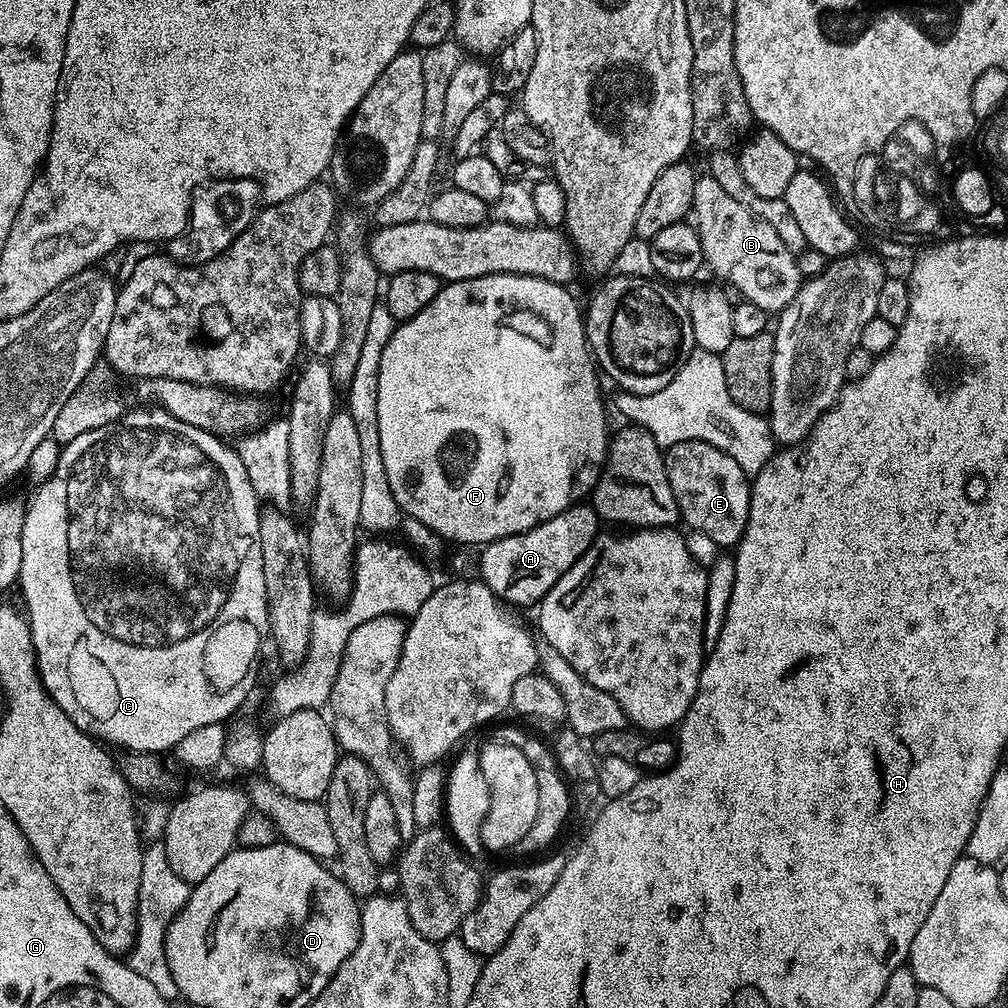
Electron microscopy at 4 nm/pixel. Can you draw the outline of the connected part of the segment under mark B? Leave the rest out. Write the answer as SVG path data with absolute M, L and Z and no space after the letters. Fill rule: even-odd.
M697 175L690 216L695 223L698 238L702 242L705 265L709 269L712 267L724 282L736 287L743 299L754 302L754 306L762 306L762 310L766 310L769 314L778 314L796 297L802 283L796 265L796 256L788 249L786 242L778 238L774 226L766 226L766 222L762 222L750 209L742 206L742 202L730 198L730 194L726 194L726 190L718 186L713 176Z

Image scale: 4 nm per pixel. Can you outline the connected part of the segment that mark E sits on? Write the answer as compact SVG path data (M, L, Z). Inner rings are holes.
M683 440L664 452L664 465L670 478L670 490L678 502L680 520L696 532L713 540L720 550L732 550L746 530L750 510L750 478L722 450L704 440Z

